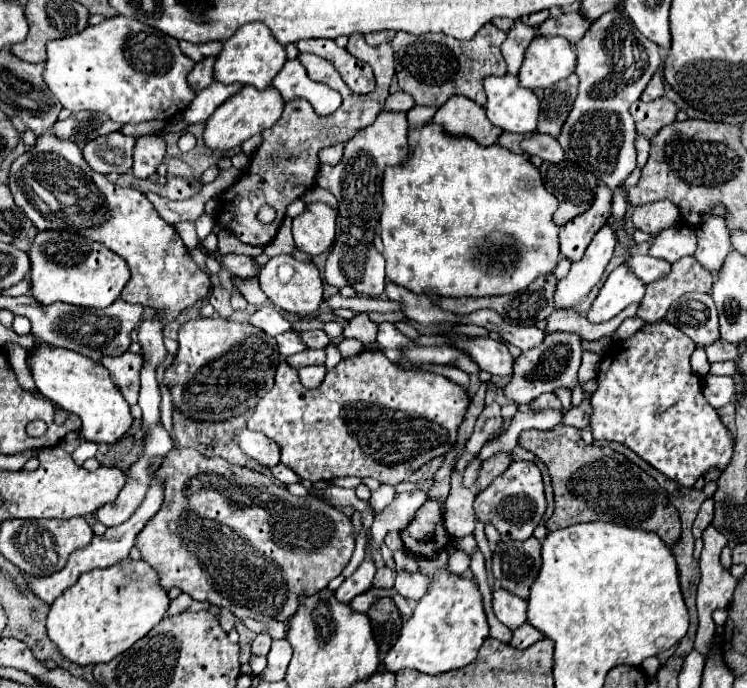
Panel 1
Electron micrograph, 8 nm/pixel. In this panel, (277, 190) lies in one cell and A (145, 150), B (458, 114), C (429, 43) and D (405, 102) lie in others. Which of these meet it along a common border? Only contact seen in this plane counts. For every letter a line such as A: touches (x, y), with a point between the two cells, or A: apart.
A: apart
B: apart
C: touches (394, 58)
D: touches (384, 102)

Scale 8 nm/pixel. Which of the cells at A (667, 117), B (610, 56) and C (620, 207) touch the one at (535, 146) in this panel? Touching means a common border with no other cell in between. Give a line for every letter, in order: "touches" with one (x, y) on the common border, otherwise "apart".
A: apart
B: touches (561, 147)
C: apart

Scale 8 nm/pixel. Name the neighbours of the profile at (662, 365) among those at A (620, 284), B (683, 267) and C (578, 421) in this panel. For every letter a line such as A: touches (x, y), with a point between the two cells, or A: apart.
A: apart
B: touches (654, 322)
C: touches (592, 409)

